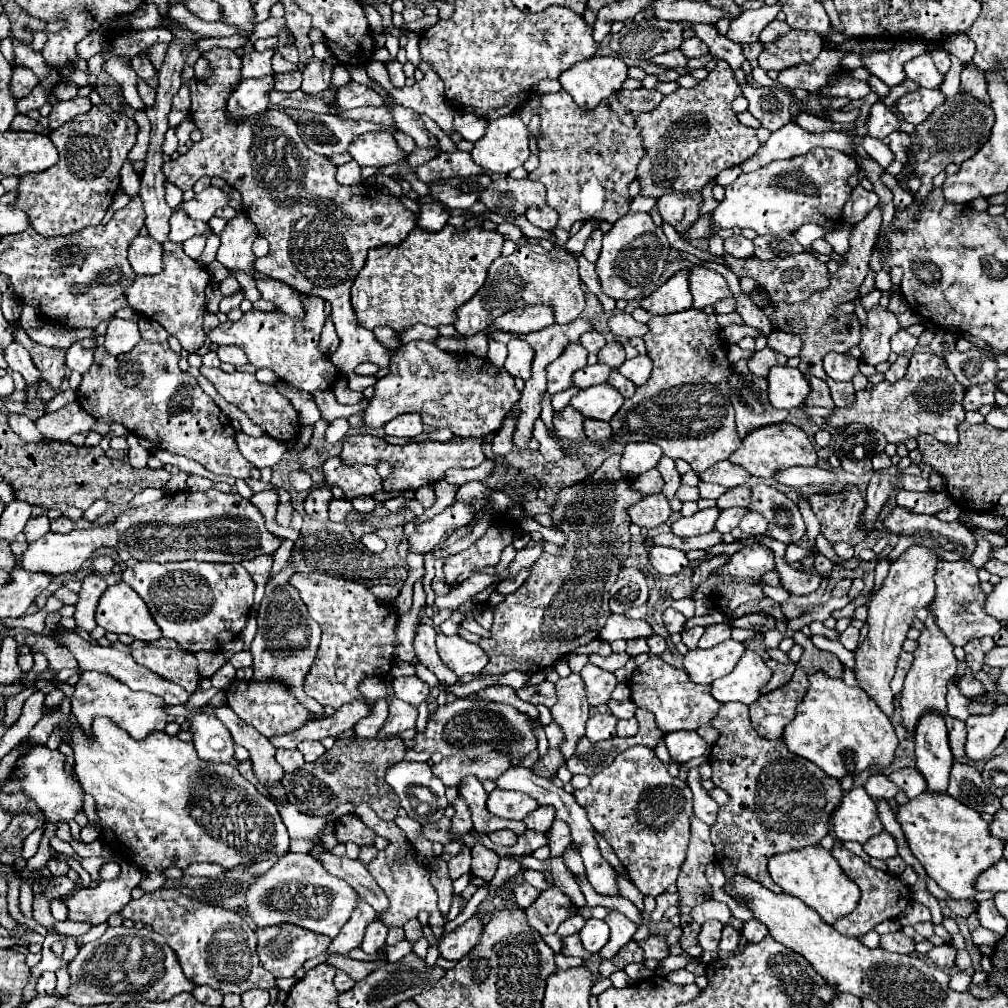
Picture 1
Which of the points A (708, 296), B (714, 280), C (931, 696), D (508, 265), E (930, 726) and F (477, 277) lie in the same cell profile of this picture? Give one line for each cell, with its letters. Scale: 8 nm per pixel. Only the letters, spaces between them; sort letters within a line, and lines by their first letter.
A B
C
D
E
F

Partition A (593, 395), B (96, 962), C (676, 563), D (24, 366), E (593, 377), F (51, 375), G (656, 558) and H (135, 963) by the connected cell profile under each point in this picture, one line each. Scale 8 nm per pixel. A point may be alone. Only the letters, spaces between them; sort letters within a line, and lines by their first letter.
A
B H
C G
D
E
F

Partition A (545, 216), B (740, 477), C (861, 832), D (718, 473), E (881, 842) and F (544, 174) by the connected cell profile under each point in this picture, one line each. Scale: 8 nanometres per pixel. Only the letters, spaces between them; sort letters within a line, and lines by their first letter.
A
B D
C
E
F

